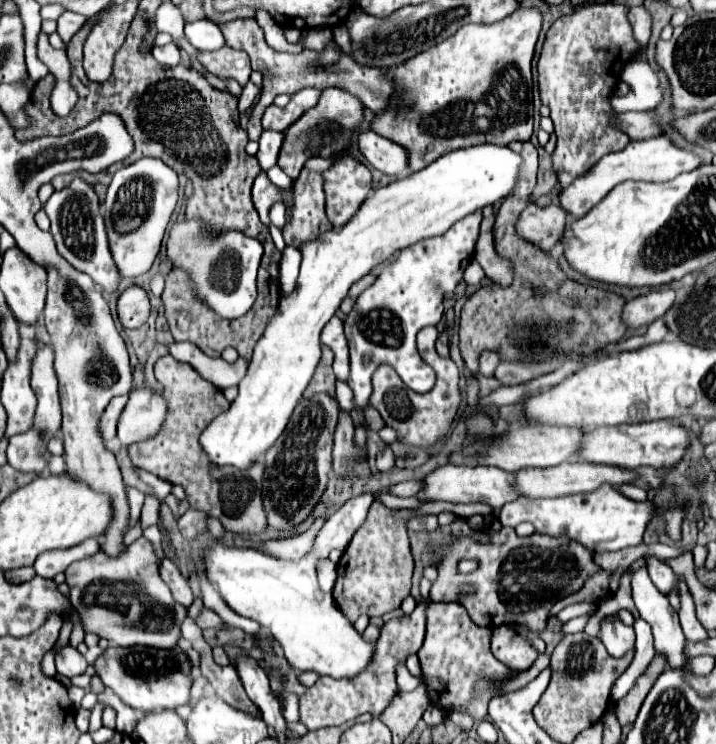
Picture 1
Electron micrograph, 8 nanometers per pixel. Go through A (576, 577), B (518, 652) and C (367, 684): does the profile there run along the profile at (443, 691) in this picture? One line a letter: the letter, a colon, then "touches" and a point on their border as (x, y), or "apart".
A: touches (464, 608)
B: touches (494, 655)
C: touches (425, 626)

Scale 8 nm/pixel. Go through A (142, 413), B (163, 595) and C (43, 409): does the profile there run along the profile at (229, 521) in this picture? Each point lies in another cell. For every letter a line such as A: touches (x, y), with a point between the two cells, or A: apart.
A: touches (162, 425)
B: apart
C: apart

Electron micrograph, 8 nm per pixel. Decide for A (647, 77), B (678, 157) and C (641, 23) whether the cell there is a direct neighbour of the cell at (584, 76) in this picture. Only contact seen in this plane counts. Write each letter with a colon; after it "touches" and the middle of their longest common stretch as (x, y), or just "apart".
A: touches (609, 104)
B: touches (594, 164)
C: touches (632, 29)

